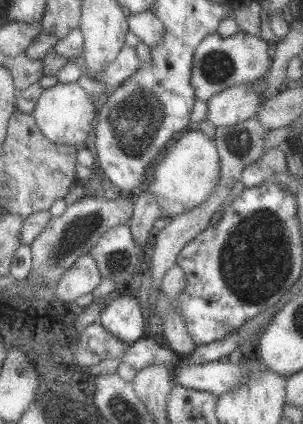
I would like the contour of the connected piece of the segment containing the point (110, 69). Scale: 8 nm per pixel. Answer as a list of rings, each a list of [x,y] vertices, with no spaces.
[[[123,46],[115,62],[107,66],[107,70],[99,76],[99,82],[106,87],[105,95],[115,91],[123,82],[137,74],[141,69],[142,61],[139,59],[135,48]]]

